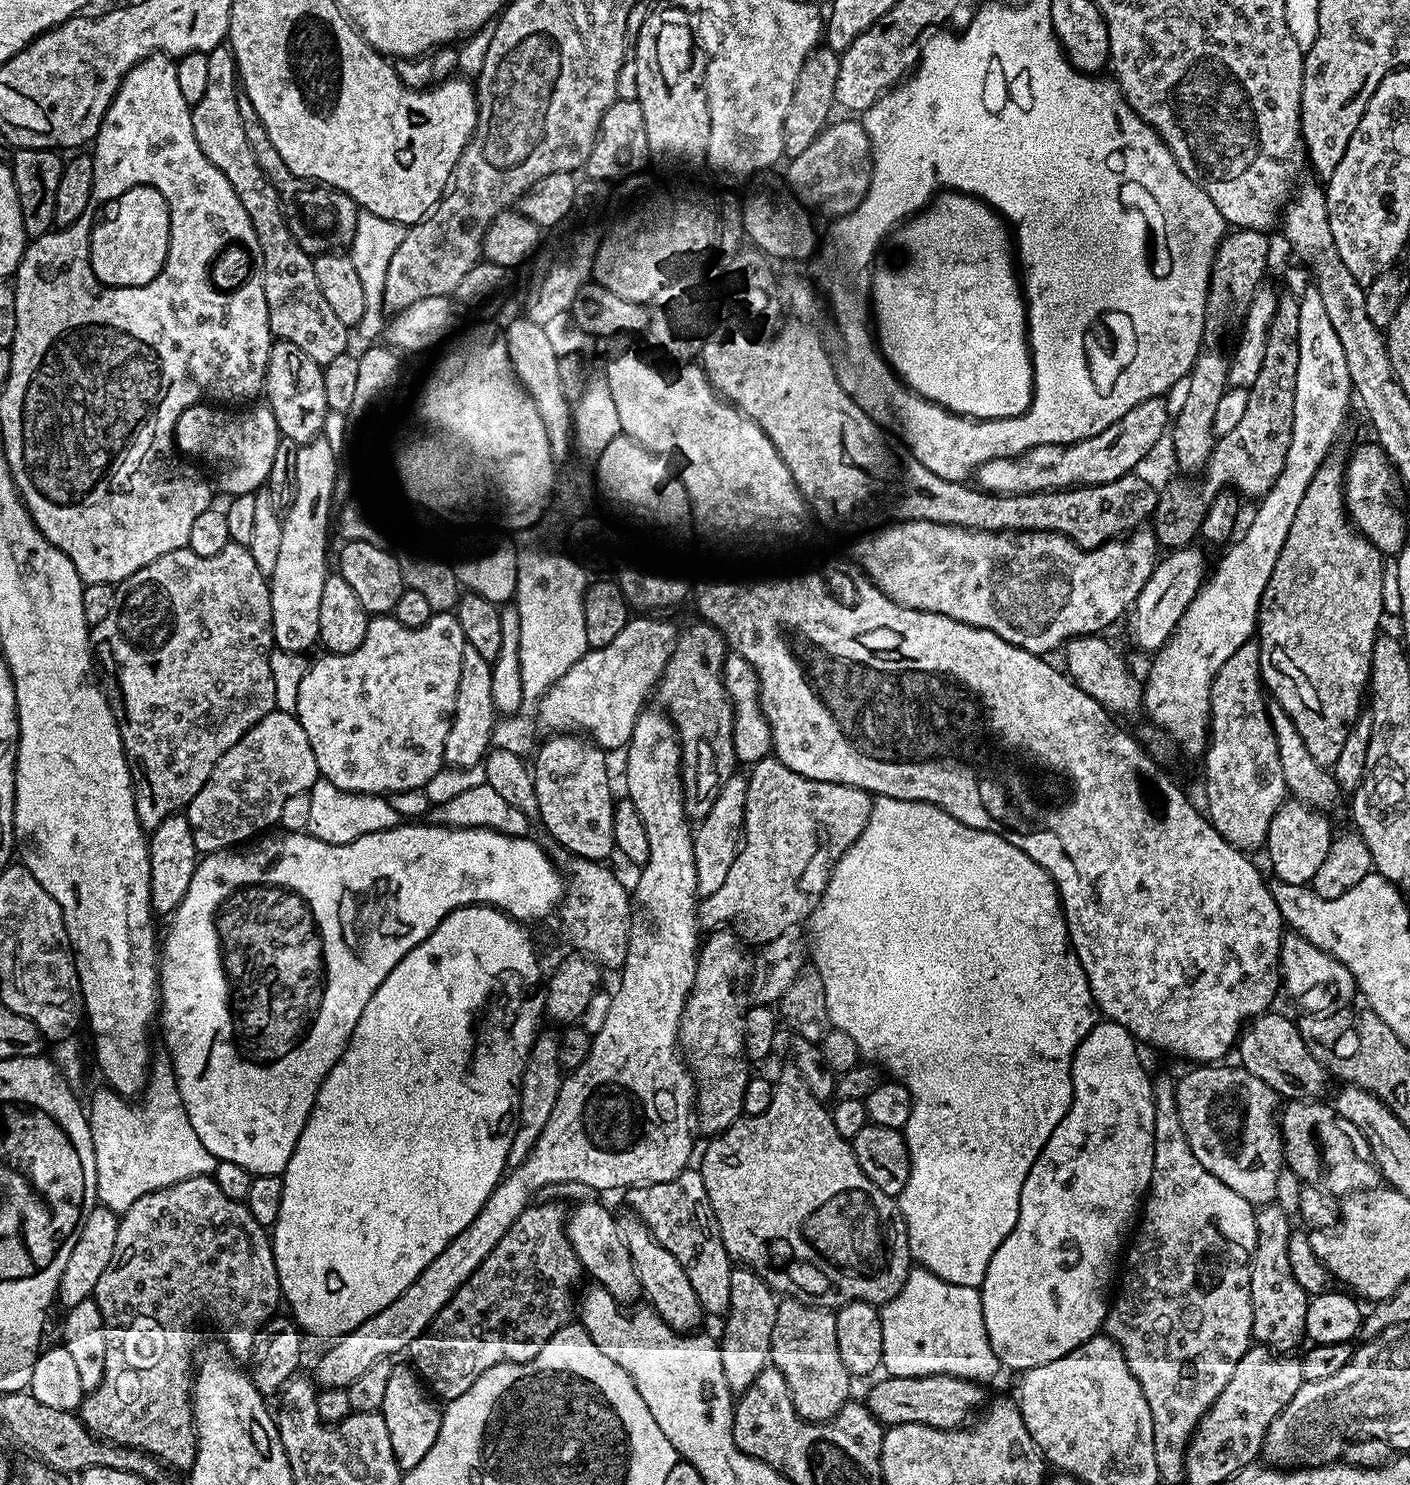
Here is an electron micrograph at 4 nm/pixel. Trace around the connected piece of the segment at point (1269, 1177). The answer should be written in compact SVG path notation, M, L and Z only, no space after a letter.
M1192 1066L1181 1080L1175 1081L1178 1118L1182 1118L1182 1130L1186 1130L1186 1142L1194 1150L1194 1158L1214 1174L1234 1194L1242 1194L1246 1202L1253 1206L1273 1203L1276 1198L1275 1187L1284 1163L1284 1141L1280 1138L1278 1127L1278 1093L1262 1078L1256 1078L1245 1068L1220 1068L1224 1066Z

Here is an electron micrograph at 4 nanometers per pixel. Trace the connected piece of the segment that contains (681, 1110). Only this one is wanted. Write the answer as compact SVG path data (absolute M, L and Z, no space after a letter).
M645 710L641 712L636 720L632 736L628 739L626 755L628 755L624 760L624 784L628 787L626 796L627 799L632 800L638 816L642 818L642 825L646 828L646 837L649 843L649 860L639 869L638 874L640 874L640 877L636 880L636 889L633 887L630 892L632 902L630 946L626 954L626 962L619 973L619 976L621 975L620 989L614 992L610 1002L610 1014L606 1016L606 1022L602 1026L602 1030L594 1033L589 1056L580 1066L565 1075L564 1084L560 1087L560 1093L558 1094L558 1102L554 1102L554 1110L550 1114L550 1118L546 1118L546 1126L542 1130L538 1142L530 1150L530 1154L517 1168L511 1169L501 1179L500 1183L496 1185L496 1189L490 1194L490 1198L486 1198L486 1202L482 1206L480 1213L474 1218L474 1222L470 1222L470 1226L466 1226L466 1230L462 1230L462 1234L458 1234L458 1238L454 1238L450 1242L450 1246L446 1246L446 1250L442 1250L442 1254L438 1254L438 1258L434 1258L434 1262L430 1262L430 1266L426 1266L426 1270L420 1272L417 1280L402 1295L394 1298L394 1302L390 1302L390 1306L386 1306L386 1310L378 1310L378 1314L366 1318L366 1322L362 1322L362 1326L358 1326L353 1332L348 1332L344 1336L339 1337L334 1343L331 1343L334 1345L321 1354L320 1361L316 1364L316 1376L314 1375L315 1383L321 1389L342 1388L346 1390L361 1374L366 1374L366 1370L370 1370L370 1366L374 1366L380 1360L393 1358L392 1356L398 1355L399 1352L403 1353L412 1345L414 1338L418 1338L423 1332L427 1332L430 1322L434 1322L434 1318L440 1313L442 1306L446 1306L446 1302L450 1302L450 1298L454 1298L454 1294L470 1278L470 1274L474 1274L474 1270L478 1270L478 1266L482 1266L482 1262L486 1262L486 1254L490 1254L490 1250L494 1250L494 1246L498 1246L498 1242L502 1242L502 1234L506 1234L506 1230L510 1230L510 1226L514 1226L518 1214L522 1214L525 1208L533 1203L534 1197L532 1195L539 1188L548 1188L551 1184L585 1184L586 1187L597 1188L600 1192L608 1192L611 1188L627 1190L641 1184L670 1182L670 1178L674 1178L679 1172L689 1167L691 1160L688 1159L692 1156L692 1128L694 1132L694 1109L696 1107L697 1087L693 1073L690 1071L679 1045L680 1020L684 1017L684 1004L687 1003L688 997L692 994L692 987L696 985L696 961L702 947L702 929L698 919L698 893L696 891L698 874L694 870L694 846L692 845L694 828L689 821L688 815L684 813L684 781L680 770L680 741L675 724L668 719L663 711L651 712L651 710Z

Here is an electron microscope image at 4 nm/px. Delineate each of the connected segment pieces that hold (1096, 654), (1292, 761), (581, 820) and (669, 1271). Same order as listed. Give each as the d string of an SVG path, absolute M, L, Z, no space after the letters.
M1093 634L1069 640L1062 648L1065 664L1063 667L1066 669L1068 679L1073 680L1086 694L1090 694L1090 698L1097 700L1107 712L1117 717L1128 716L1135 708L1141 707L1141 681L1139 679L1136 681L1132 677L1132 672L1124 665L1123 658L1106 641L1100 639L1104 638Z
M1272 702L1267 705L1268 721L1274 734L1274 742L1278 748L1278 766L1282 766L1282 778L1287 795L1313 808L1315 812L1322 812L1333 821L1345 819L1346 816L1346 794L1338 786L1338 782L1332 777L1331 771L1325 765L1314 762L1310 750L1306 750L1306 742L1302 742L1302 734L1298 734L1298 726L1282 710L1282 706Z
M558 734L545 742L536 756L536 768L531 769L534 790L537 791L539 823L544 823L547 835L568 851L584 859L607 861L608 855L616 852L614 840L614 797L612 780L608 777L608 760L603 749L595 743L583 744L583 739L572 734Z
M622 1214L616 1216L616 1225L618 1234L622 1234L622 1242L626 1250L630 1250L630 1258L634 1262L634 1270L638 1274L640 1291L643 1299L650 1305L652 1311L657 1312L659 1316L666 1321L669 1328L681 1334L691 1333L700 1324L702 1309L698 1302L698 1294L694 1294L694 1286L690 1286L690 1278L686 1278L686 1270L650 1234L648 1227L642 1223L636 1216L631 1214Z

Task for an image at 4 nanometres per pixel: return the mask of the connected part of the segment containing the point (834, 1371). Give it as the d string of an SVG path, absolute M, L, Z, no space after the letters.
M784 1298L777 1303L776 1306L776 1321L774 1322L774 1334L770 1338L770 1364L771 1367L778 1369L786 1378L786 1386L790 1398L794 1402L794 1410L803 1420L812 1420L816 1424L823 1424L826 1420L832 1420L842 1410L844 1404L849 1403L850 1396L848 1391L851 1390L854 1384L853 1377L848 1375L846 1366L842 1366L842 1358L838 1358L838 1330L836 1329L836 1312L827 1308L815 1308L809 1304L804 1304L800 1300L793 1300L791 1298Z

